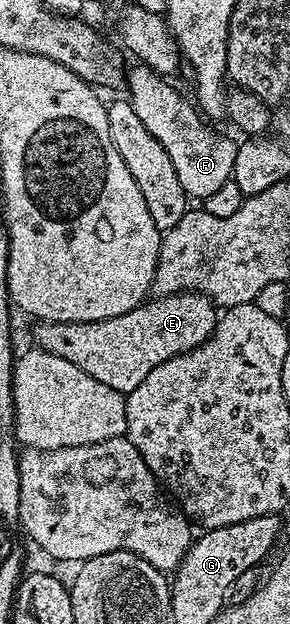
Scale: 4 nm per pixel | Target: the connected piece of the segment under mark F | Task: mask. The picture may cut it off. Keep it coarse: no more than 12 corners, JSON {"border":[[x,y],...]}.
{"border":[[135,64],[126,97],[188,199],[232,181],[239,147]]}

